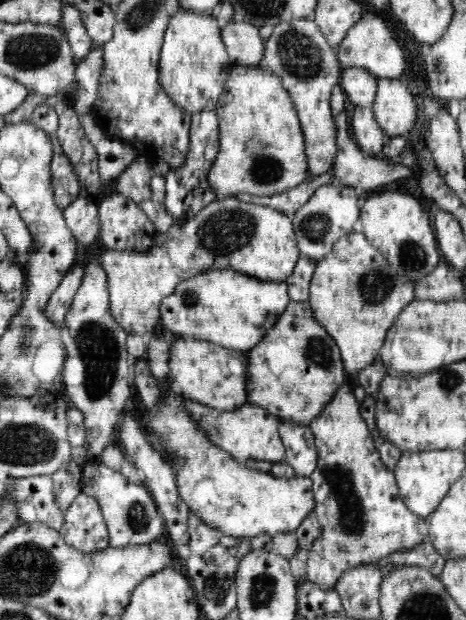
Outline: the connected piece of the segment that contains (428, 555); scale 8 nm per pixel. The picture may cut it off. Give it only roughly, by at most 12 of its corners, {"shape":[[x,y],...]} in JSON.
{"shape":[[429,539],[381,557],[382,576],[418,565],[439,578],[444,560]]}

